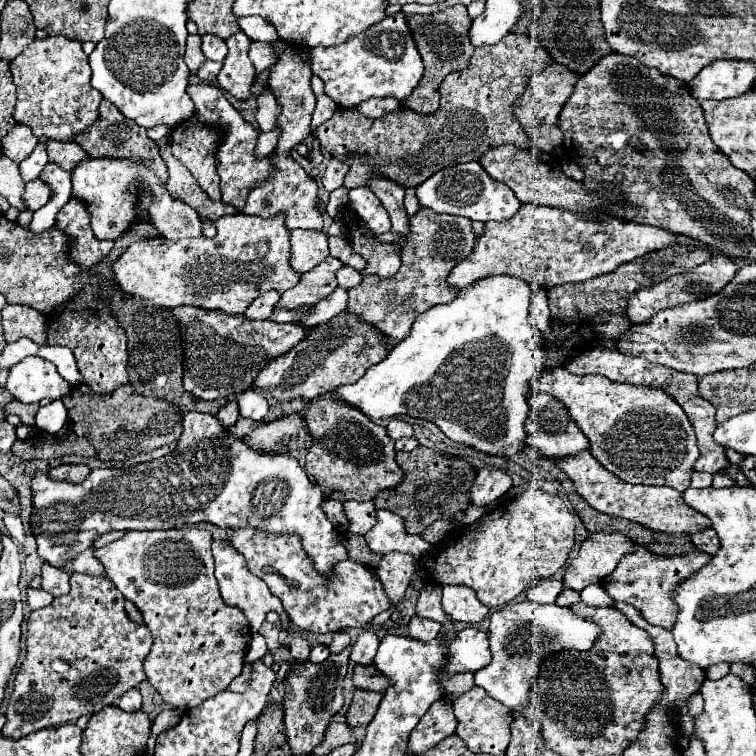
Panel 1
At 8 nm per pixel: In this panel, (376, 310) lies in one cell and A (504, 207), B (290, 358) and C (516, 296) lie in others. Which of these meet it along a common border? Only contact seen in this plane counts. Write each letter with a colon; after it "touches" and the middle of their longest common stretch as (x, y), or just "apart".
A: touches (446, 213)
B: touches (372, 323)
C: touches (422, 313)

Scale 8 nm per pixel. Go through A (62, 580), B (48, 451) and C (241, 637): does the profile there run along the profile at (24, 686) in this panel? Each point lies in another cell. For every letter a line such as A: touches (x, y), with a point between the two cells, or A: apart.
A: touches (69, 588)
B: apart
C: touches (150, 648)

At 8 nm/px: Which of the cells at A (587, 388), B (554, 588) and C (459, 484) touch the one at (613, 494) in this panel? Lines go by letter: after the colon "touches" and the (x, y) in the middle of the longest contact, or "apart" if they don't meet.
A: touches (629, 481)
B: apart
C: apart

